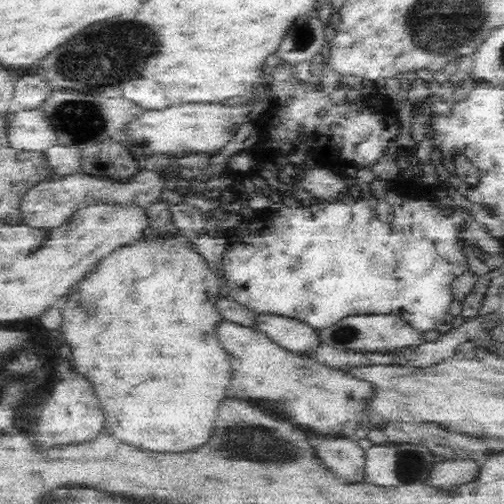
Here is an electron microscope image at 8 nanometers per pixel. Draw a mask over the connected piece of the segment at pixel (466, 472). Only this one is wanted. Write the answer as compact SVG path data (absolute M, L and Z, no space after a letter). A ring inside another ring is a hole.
M454 460L454 462L440 462L432 465L428 470L426 478L422 484L426 486L454 486L462 484L476 474L476 462L466 462L466 460Z

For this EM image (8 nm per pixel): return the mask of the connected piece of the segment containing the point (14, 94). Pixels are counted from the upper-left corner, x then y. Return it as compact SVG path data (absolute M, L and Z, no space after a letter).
M37 74L20 76L12 85L8 108L10 111L32 109L49 93L49 90L48 84L45 84Z

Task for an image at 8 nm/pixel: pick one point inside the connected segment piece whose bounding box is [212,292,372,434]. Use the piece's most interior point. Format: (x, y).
(320, 396)

